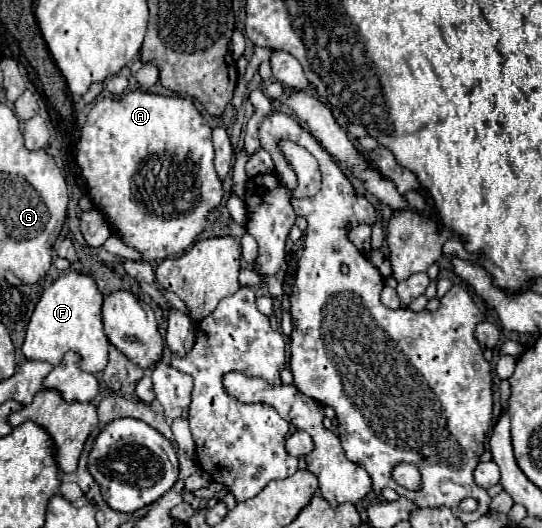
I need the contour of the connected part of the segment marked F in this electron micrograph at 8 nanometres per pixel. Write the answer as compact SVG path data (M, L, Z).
M75 271L61 273L61 277L53 281L53 285L45 287L39 303L35 305L35 311L27 325L25 343L21 347L23 357L27 361L45 361L57 367L63 355L67 351L73 351L79 355L77 367L81 367L81 371L89 371L91 375L101 373L107 365L109 355L109 339L101 323L101 303L103 295L89 275L79 275Z

